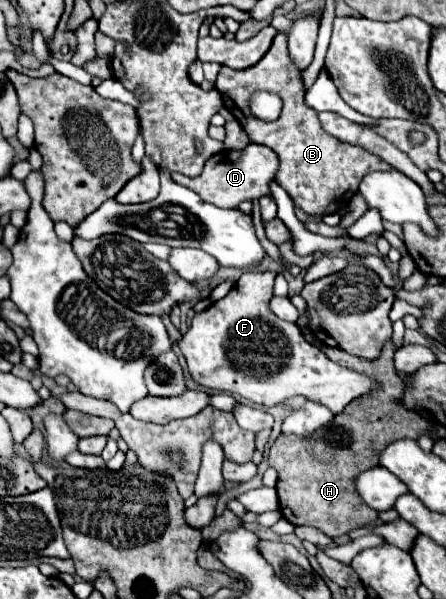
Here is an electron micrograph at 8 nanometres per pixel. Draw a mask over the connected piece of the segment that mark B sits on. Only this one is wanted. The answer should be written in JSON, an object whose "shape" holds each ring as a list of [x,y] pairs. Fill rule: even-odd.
{"shape":[[[277,33],[271,49],[265,53],[265,57],[257,65],[243,71],[221,67],[217,77],[217,89],[223,97],[225,107],[243,125],[251,143],[267,145],[277,153],[281,165],[275,181],[289,193],[295,207],[299,207],[307,215],[323,217],[329,213],[339,213],[339,209],[345,209],[349,205],[349,199],[353,197],[353,193],[357,193],[359,181],[367,173],[393,169],[389,163],[381,161],[377,155],[365,151],[363,147],[343,143],[321,129],[317,111],[309,109],[303,103],[305,89],[301,83],[299,69],[295,69],[289,61],[285,33]],[[257,91],[269,91],[281,97],[283,109],[279,119],[262,121],[249,111],[249,101]]]}

